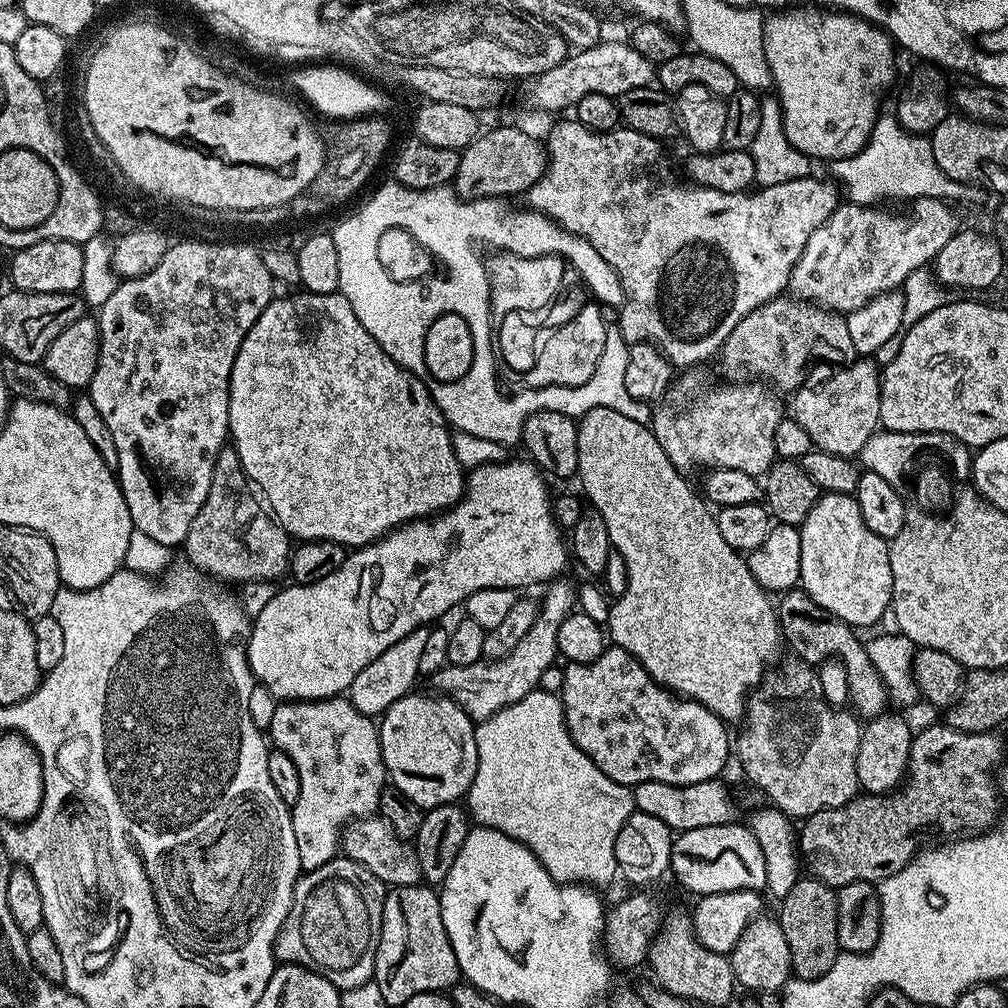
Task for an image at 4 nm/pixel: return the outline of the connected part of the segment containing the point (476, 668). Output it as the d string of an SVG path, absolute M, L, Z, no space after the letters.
M557 578L543 589L544 604L542 600L538 618L534 626L530 626L528 633L523 636L522 642L514 646L510 655L501 660L490 660L470 666L448 664L430 677L430 684L436 687L433 689L453 700L474 722L490 718L498 714L498 710L518 702L518 698L526 698L526 694L537 691L542 674L557 663L558 628L578 604L577 589L571 588L566 581L567 579Z

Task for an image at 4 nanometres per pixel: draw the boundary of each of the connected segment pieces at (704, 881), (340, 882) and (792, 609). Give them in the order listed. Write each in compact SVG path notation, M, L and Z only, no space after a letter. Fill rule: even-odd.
M731 822L681 831L672 842L671 875L697 897L723 892L759 892L766 889L766 865L758 838L747 823Z
M337 858L312 872L304 872L296 879L290 914L286 914L286 922L276 936L277 961L301 964L341 990L369 983L373 979L372 971L380 941L385 895L386 886L381 880L374 878L366 866L347 858Z
M793 590L783 593L778 600L778 619L780 622L780 634L785 645L792 647L791 655L797 660L803 660L806 664L819 666L825 660L839 660L846 670L846 678L849 682L848 698L855 715L860 718L885 715L887 704L890 704L888 691L884 689L880 675L874 670L874 664L870 662L870 654L865 641L859 640L857 633L846 622L842 622L837 616L829 616L828 612L811 599L803 590Z

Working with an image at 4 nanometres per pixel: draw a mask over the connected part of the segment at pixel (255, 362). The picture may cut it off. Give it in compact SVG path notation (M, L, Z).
M303 290L297 292L273 298L266 310L262 310L258 322L254 322L246 338L242 338L242 346L238 350L238 358L234 358L234 370L230 374L230 444L236 449L248 479L262 493L276 523L293 541L329 540L335 544L343 544L345 549L355 550L382 539L393 528L402 524L447 512L458 503L464 493L466 469L454 454L450 425L428 392L428 387L413 372L406 371L401 364L394 362L390 354L386 354L386 350L382 350L382 346L378 346L378 342L374 342L374 338L366 334L366 326L358 322L350 302L346 302L340 291L330 294L314 294Z

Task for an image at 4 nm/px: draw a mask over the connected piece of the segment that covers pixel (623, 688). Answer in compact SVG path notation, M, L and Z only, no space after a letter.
M608 646L605 647L604 653L596 661L589 664L569 663L563 671L564 681L561 682L558 695L564 704L564 717L566 718L566 726L568 727L570 738L574 738L578 750L582 750L582 754L586 754L591 758L594 766L598 766L598 770L602 770L602 774L609 776L615 784L635 786L642 782L666 782L673 783L674 786L690 786L692 783L717 779L721 775L719 772L723 770L728 756L730 760L730 736L728 740L728 732L724 729L727 728L725 721L718 719L715 714L710 710L706 710L706 706L702 706L697 700L689 700L683 696L677 696L676 693L669 692L661 684L657 684L656 681L648 677L648 672L645 668L626 650Z

